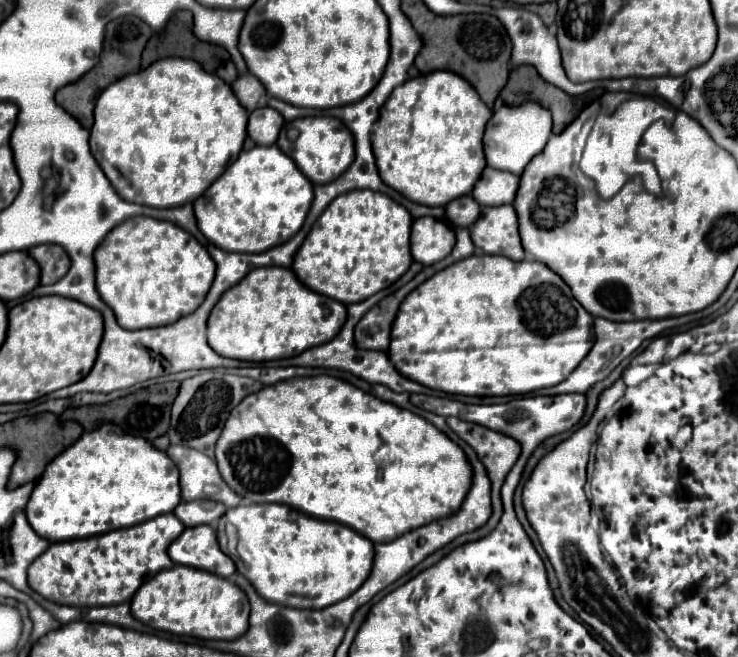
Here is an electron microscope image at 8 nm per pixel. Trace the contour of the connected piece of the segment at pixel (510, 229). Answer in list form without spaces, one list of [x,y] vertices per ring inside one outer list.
[[[513,205],[483,207],[481,217],[471,229],[471,239],[483,253],[503,255],[515,261],[525,259],[519,237],[519,221]]]

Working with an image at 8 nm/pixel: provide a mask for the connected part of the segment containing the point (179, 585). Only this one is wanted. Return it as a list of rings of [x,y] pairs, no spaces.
[[[175,565],[167,571],[159,571],[159,575],[139,587],[131,601],[131,615],[157,631],[193,635],[199,639],[235,639],[249,627],[249,601],[229,579]]]

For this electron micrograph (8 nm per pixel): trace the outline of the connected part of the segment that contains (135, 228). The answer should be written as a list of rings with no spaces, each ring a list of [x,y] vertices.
[[[131,217],[111,229],[95,251],[95,267],[97,291],[125,329],[175,323],[203,303],[215,279],[215,261],[191,233],[151,217]]]

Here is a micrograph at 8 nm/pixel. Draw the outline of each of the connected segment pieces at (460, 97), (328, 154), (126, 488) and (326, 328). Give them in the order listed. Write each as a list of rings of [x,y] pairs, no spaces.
[[[433,71],[407,79],[381,107],[379,121],[373,129],[373,155],[381,179],[407,199],[429,207],[445,207],[451,199],[471,193],[471,187],[475,187],[479,175],[487,167],[483,131],[487,129],[487,119],[491,119],[491,115],[493,111],[483,103],[475,87],[457,73]]]
[[[305,117],[289,121],[283,125],[277,145],[285,155],[295,161],[295,165],[303,171],[303,175],[307,175],[307,179],[311,179],[313,185],[335,181],[355,161],[353,135],[343,125],[343,121],[335,117]]]
[[[101,427],[97,431],[83,433],[79,441],[67,447],[45,467],[29,499],[27,519],[43,539],[55,543],[103,535],[119,527],[133,527],[135,523],[143,523],[143,519],[153,519],[155,515],[171,513],[179,503],[181,503],[179,469],[165,451],[157,449],[151,441],[143,437],[119,435]]]
[[[287,267],[251,269],[237,287],[225,291],[207,321],[207,343],[223,357],[273,361],[295,357],[333,339],[347,319],[347,307],[303,285]]]

